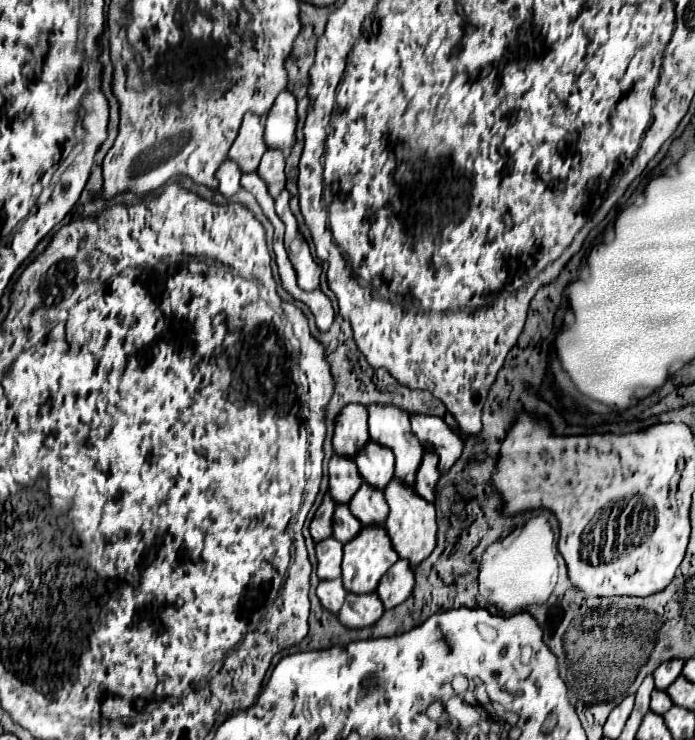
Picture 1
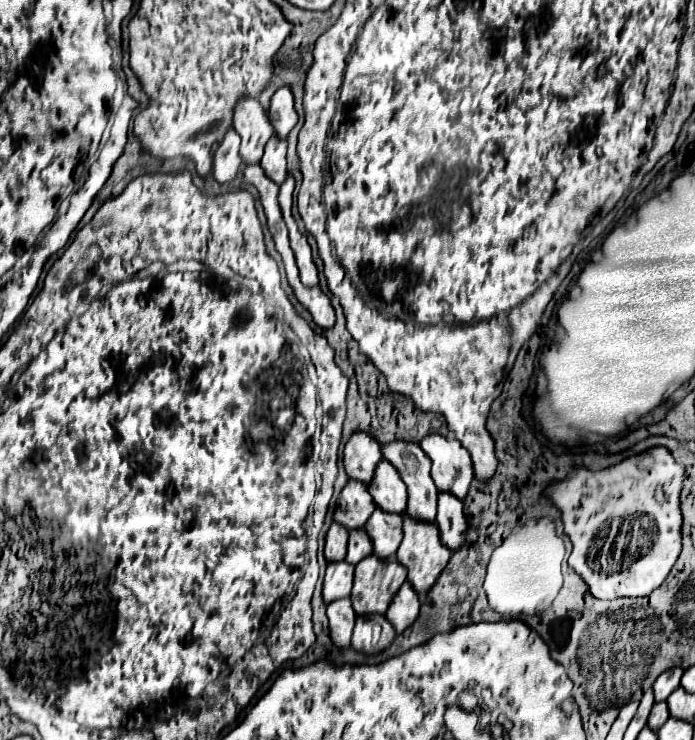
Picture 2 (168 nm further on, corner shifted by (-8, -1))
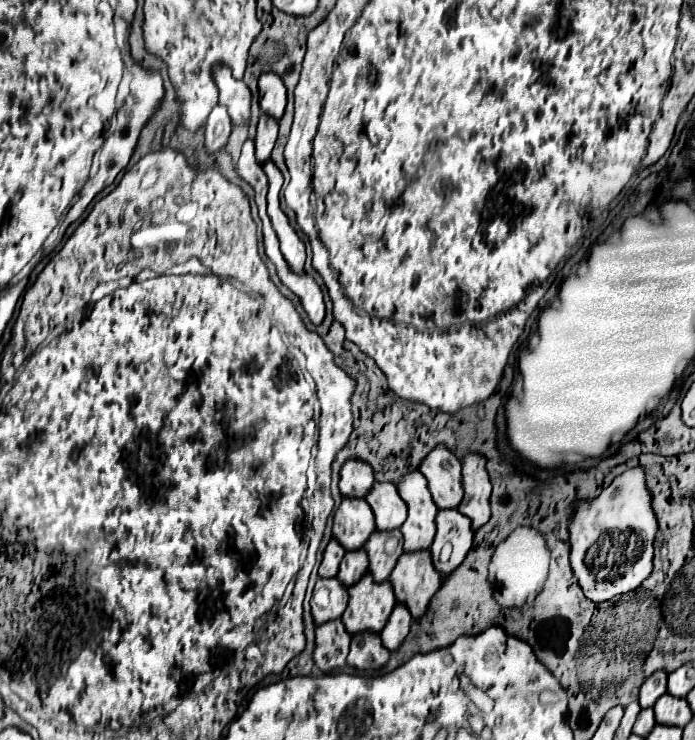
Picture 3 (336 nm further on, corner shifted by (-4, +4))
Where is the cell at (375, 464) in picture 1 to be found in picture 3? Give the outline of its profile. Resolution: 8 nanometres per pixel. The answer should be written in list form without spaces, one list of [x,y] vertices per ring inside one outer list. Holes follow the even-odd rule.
[[[375,483],[365,501],[373,509],[377,531],[393,531],[403,525],[407,517],[407,505],[399,497],[393,483]]]

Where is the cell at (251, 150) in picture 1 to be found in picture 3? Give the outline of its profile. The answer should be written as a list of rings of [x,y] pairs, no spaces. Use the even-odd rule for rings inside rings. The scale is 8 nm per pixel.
[[[215,65],[213,79],[219,89],[219,105],[227,107],[231,121],[237,125],[247,123],[249,121],[249,107],[251,107],[249,87],[243,81],[233,79],[231,69],[227,65]]]

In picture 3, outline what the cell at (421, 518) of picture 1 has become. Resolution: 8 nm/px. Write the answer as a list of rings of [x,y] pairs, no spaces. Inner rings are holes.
[[[429,551],[403,553],[389,581],[397,603],[403,603],[413,619],[425,615],[431,597],[441,587],[441,577],[435,573]]]

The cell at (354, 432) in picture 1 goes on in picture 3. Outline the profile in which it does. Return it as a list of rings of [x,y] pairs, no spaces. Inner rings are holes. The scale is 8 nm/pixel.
[[[347,461],[341,469],[341,497],[365,497],[373,487],[373,469],[363,461]]]

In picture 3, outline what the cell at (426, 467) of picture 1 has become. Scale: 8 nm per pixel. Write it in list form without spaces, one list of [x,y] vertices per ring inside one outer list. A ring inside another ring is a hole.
[[[445,509],[437,513],[437,535],[431,545],[431,559],[433,559],[433,567],[443,577],[453,573],[463,563],[465,555],[471,549],[471,543],[473,543],[473,529],[471,529],[471,521],[465,519],[465,515],[461,515],[457,509]],[[445,543],[451,543],[453,553],[449,561],[443,563],[439,555]]]

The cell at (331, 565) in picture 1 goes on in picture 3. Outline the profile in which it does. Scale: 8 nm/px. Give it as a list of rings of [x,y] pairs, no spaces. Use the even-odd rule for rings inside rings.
[[[319,579],[311,603],[315,625],[339,619],[345,607],[347,607],[347,589],[339,583],[339,579]]]

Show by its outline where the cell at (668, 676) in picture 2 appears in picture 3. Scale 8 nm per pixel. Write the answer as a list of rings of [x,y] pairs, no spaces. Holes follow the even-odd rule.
[[[655,671],[651,677],[645,679],[639,691],[639,705],[643,709],[653,707],[655,701],[667,691],[667,673],[665,671]]]

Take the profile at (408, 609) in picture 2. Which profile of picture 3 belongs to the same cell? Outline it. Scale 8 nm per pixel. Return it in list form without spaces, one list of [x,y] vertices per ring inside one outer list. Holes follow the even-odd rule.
[[[395,605],[385,629],[381,631],[381,641],[389,651],[397,651],[399,645],[405,641],[409,627],[411,627],[411,613],[403,605]]]

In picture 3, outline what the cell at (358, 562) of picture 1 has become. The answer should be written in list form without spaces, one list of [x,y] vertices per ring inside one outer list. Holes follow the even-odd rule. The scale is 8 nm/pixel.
[[[365,575],[359,583],[349,587],[349,605],[343,613],[343,623],[349,635],[359,631],[381,633],[391,611],[395,607],[395,595],[387,583],[373,583],[371,575]]]

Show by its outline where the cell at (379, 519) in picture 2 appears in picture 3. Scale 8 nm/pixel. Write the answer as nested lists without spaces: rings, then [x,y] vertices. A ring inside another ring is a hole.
[[[399,529],[389,531],[389,533],[375,531],[371,535],[371,539],[365,543],[365,551],[369,555],[369,573],[371,573],[373,581],[383,583],[389,579],[397,559],[403,553],[403,535]],[[391,541],[397,543],[397,545],[393,545],[393,549],[391,549]]]

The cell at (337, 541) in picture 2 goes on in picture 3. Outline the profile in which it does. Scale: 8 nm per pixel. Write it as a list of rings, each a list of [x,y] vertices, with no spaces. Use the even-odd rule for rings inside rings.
[[[331,539],[331,543],[325,549],[321,567],[319,567],[319,577],[335,577],[339,571],[339,563],[345,555],[345,549],[339,547],[339,543],[335,539]]]

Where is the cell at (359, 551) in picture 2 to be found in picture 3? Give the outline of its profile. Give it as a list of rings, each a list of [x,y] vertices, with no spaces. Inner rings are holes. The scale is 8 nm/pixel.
[[[347,551],[343,557],[343,563],[339,567],[339,575],[337,579],[345,585],[351,587],[355,583],[359,583],[359,577],[363,577],[367,573],[367,553],[361,551]]]

